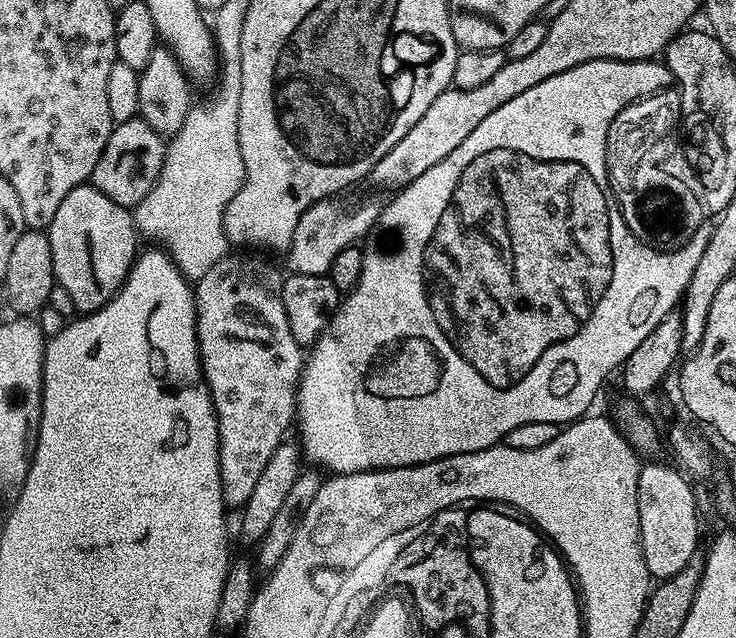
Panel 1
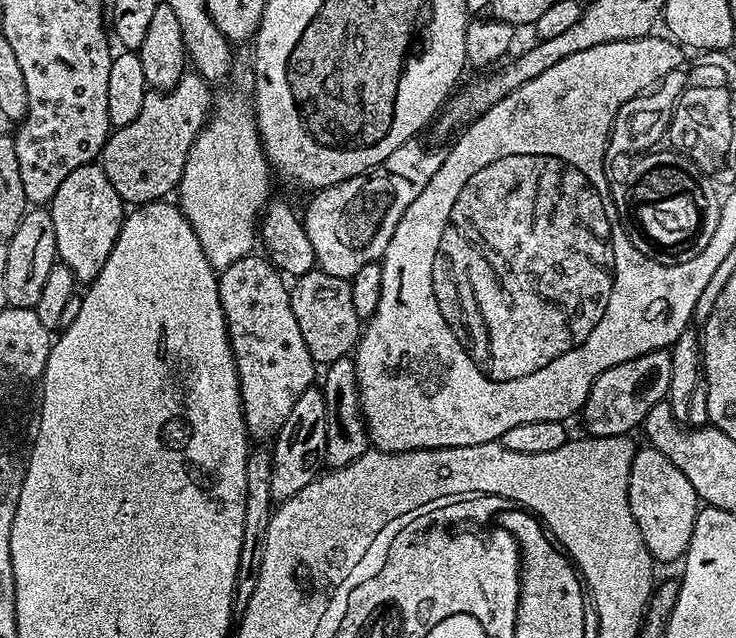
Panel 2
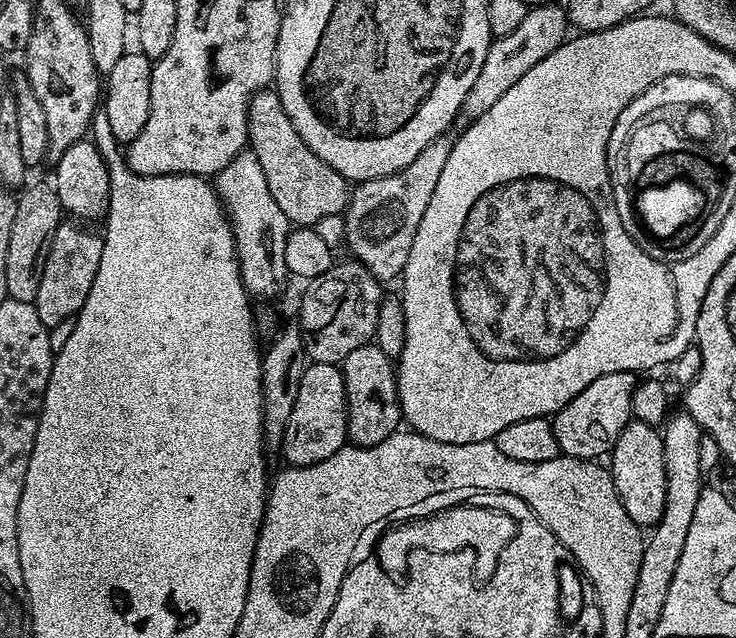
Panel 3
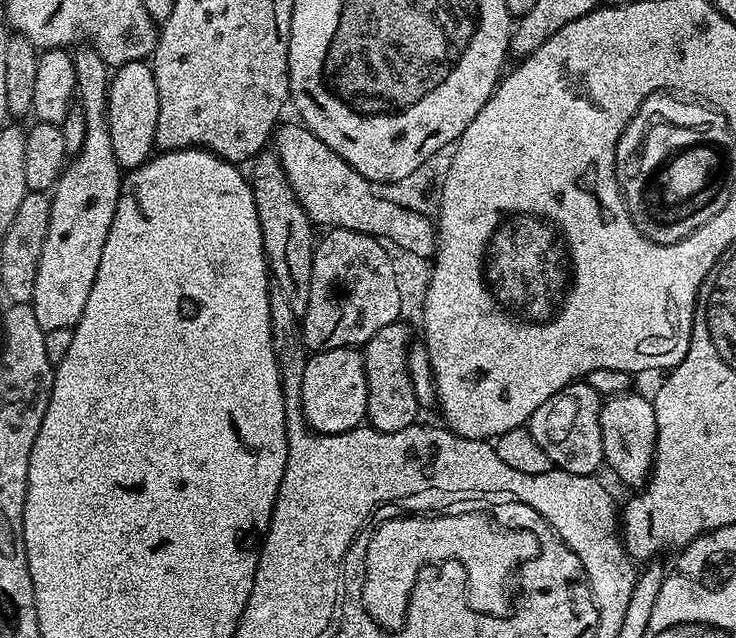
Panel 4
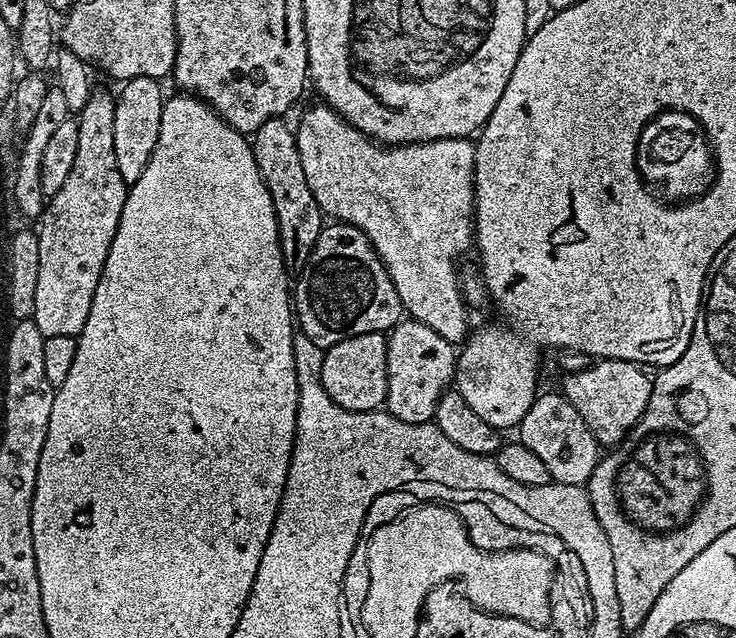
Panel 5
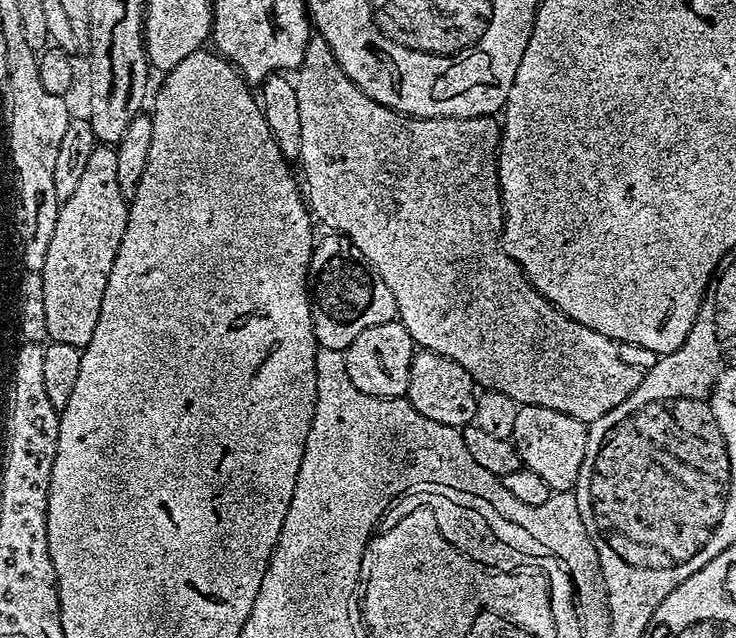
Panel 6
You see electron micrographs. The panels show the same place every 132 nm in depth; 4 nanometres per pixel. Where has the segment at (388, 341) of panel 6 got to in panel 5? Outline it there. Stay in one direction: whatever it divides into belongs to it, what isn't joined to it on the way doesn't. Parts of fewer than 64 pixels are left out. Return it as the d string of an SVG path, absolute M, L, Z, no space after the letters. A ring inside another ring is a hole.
M371 332L346 338L334 346L324 349L322 358L322 386L326 394L342 410L375 412L384 408L386 398L386 350L385 333Z

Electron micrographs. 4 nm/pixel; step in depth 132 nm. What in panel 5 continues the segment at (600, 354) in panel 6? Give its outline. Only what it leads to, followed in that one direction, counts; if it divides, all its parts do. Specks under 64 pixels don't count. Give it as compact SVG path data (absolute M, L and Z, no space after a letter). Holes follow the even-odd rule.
M316 102L313 108L306 109L304 117L300 120L300 125L297 123L294 131L296 133L298 154L302 158L302 170L306 174L306 182L310 186L310 194L314 194L320 211L324 213L325 217L342 224L354 226L366 234L366 238L374 246L378 258L386 266L386 270L394 282L394 290L398 290L401 309L403 309L411 319L430 326L430 330L438 330L438 334L442 334L442 338L453 342L463 341L470 332L470 327L468 328L468 314L470 314L470 312L466 307L460 290L458 261L456 262L456 259L458 259L467 248L471 249L474 244L474 217L476 214L475 143L468 138L442 138L441 140L427 140L421 144L397 144L395 146L389 146L373 140L372 137L366 134L362 134L354 126L350 126L350 122L346 122L336 111L329 108L328 105L323 102ZM596 360L589 366L581 367L579 372L567 373L563 378L562 395L578 410L582 422L595 438L597 445L615 446L632 431L633 426L642 418L646 410L646 402L650 402L653 377L647 376L645 369L638 364L631 364L628 360Z

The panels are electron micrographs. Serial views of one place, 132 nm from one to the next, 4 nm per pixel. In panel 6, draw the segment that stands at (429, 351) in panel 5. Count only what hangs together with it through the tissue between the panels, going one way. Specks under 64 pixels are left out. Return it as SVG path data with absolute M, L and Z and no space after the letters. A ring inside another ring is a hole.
M420 350L413 355L406 399L418 414L422 414L422 418L431 418L442 426L463 430L475 421L477 395L476 381L469 372L462 370L462 366L458 366L458 362L437 352Z

